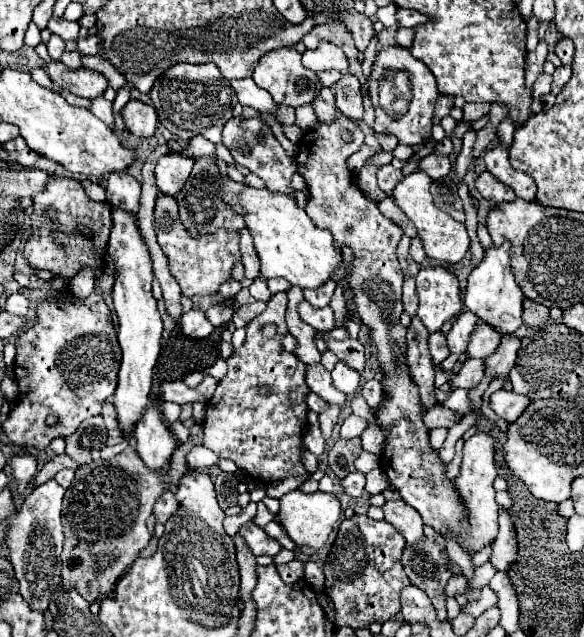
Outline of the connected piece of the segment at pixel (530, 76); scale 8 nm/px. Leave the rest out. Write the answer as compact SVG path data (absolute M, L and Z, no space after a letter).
M539 42L535 52L529 52L527 56L527 64L525 64L525 86L531 92L533 90L533 82L537 80L537 76L543 72L543 64L547 60L547 44Z

